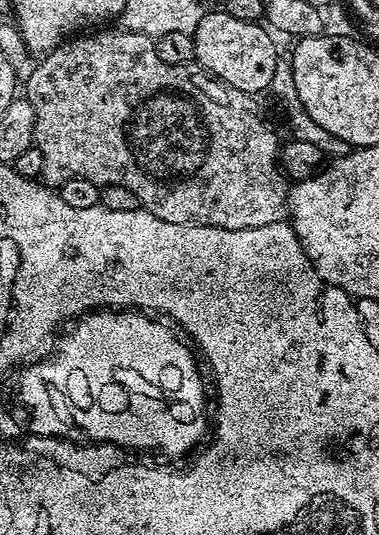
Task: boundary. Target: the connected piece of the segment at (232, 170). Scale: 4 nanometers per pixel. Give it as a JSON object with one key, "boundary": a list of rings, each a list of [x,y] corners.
{"boundary":[[[117,26],[93,30],[88,34],[77,34],[66,39],[56,48],[44,53],[34,63],[30,76],[23,80],[24,99],[29,100],[35,110],[33,142],[39,154],[43,154],[43,170],[40,179],[49,186],[60,186],[71,178],[87,178],[87,182],[95,182],[102,186],[110,184],[126,187],[135,194],[144,211],[155,214],[155,218],[163,218],[163,222],[198,224],[223,230],[247,230],[255,226],[282,223],[289,211],[291,184],[279,167],[279,139],[277,140],[276,134],[265,125],[264,118],[257,113],[257,104],[253,101],[256,99],[248,92],[235,90],[221,83],[217,77],[209,75],[196,63],[167,66],[167,62],[161,61],[159,54],[155,54],[152,37],[145,36],[138,30],[124,32],[121,28],[113,27]]]}

